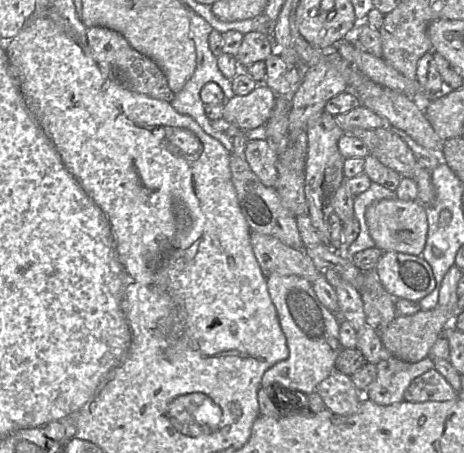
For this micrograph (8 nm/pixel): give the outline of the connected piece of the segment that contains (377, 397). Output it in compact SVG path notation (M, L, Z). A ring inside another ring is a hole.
M389 357L376 364L377 376L364 392L364 398L388 406L404 400L404 393L411 382L433 369L433 359L426 357L419 362L409 363Z

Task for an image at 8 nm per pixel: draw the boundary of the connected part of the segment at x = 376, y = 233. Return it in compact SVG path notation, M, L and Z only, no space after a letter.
M384 199L372 203L366 209L366 224L375 246L382 252L396 252L421 257L424 250L428 221L426 208L418 201Z

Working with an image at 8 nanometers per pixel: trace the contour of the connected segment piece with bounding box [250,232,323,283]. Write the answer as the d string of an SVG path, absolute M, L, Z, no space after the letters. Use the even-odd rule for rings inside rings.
M251 232L250 242L265 277L295 275L312 283L323 276L303 250L293 249L277 238L256 232Z

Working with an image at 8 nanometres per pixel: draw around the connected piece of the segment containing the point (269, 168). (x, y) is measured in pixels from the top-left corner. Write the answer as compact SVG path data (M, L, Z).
M265 139L248 141L244 159L266 187L275 188L278 180L278 154Z

